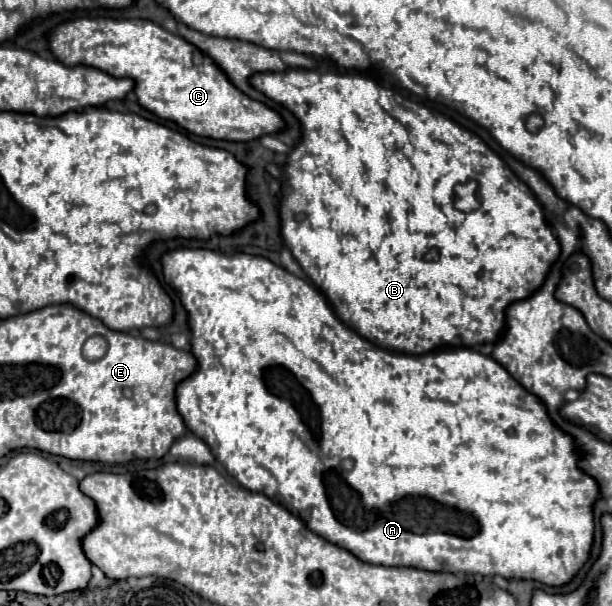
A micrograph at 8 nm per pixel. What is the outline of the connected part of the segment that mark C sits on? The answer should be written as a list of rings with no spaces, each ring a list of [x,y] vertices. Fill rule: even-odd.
[[[77,17],[51,29],[47,41],[51,53],[65,65],[83,63],[113,77],[133,79],[133,91],[143,109],[177,123],[193,135],[223,141],[253,141],[283,129],[283,119],[273,109],[239,93],[207,55],[153,21]]]

